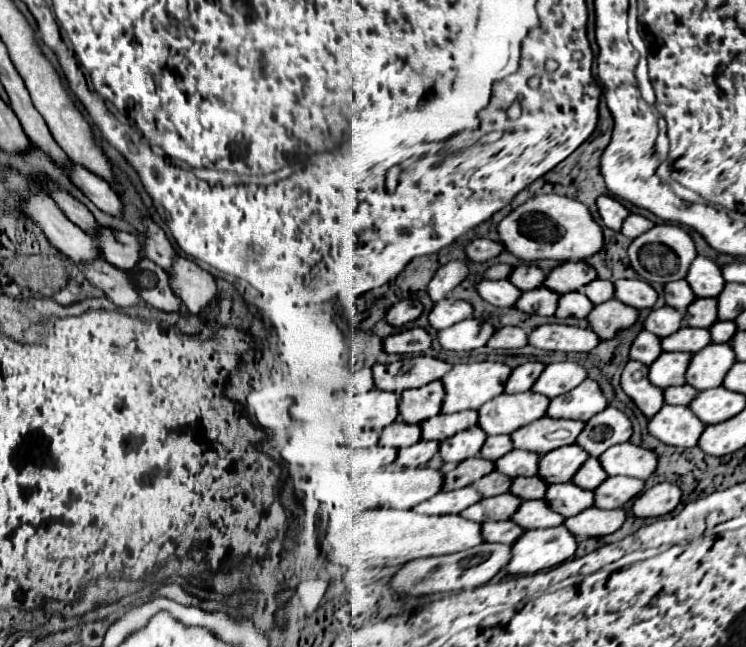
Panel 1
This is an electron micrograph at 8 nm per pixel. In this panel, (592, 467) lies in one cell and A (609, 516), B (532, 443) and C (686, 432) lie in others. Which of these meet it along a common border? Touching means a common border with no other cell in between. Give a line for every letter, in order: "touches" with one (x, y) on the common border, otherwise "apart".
A: apart
B: apart
C: apart

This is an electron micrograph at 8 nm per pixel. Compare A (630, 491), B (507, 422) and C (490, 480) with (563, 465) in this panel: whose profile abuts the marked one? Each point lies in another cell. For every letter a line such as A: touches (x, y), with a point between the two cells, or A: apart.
A: apart
B: apart
C: apart

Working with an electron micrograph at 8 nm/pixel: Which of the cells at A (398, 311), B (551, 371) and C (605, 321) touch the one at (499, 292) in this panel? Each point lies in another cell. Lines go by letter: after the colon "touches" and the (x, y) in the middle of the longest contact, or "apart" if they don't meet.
A: apart
B: apart
C: apart

